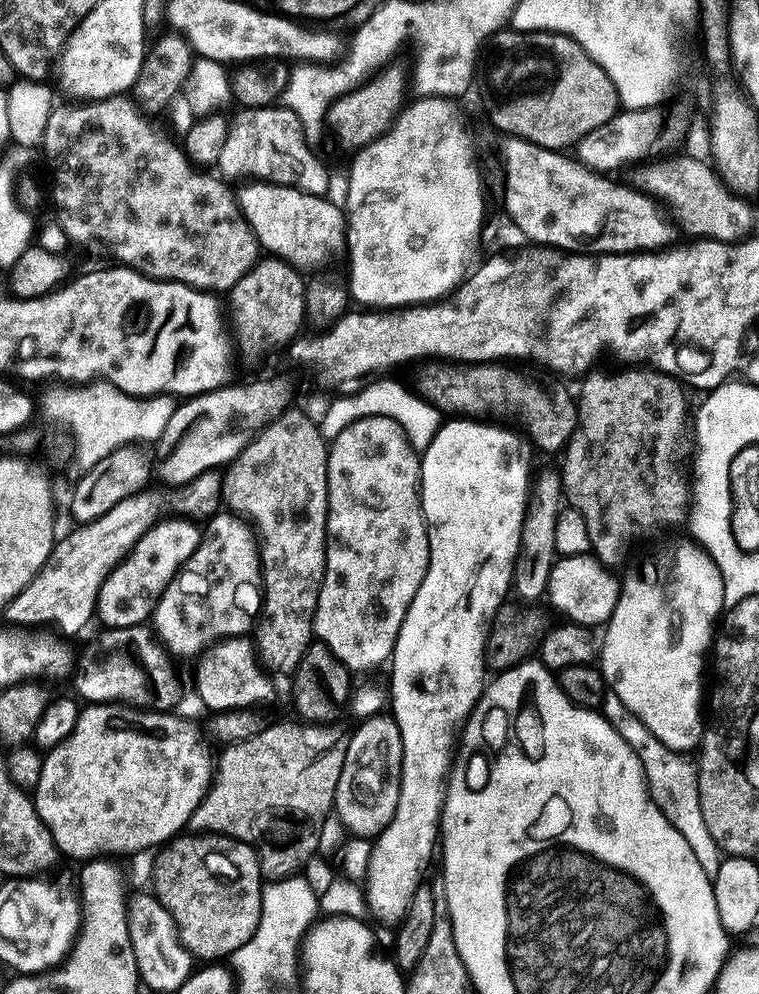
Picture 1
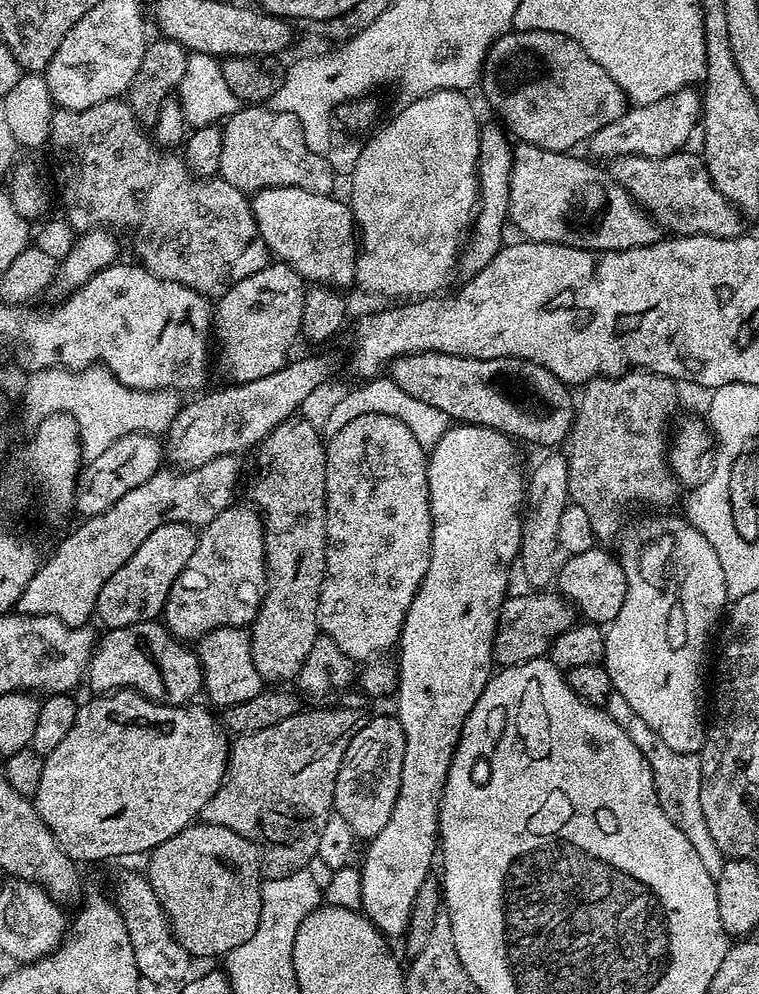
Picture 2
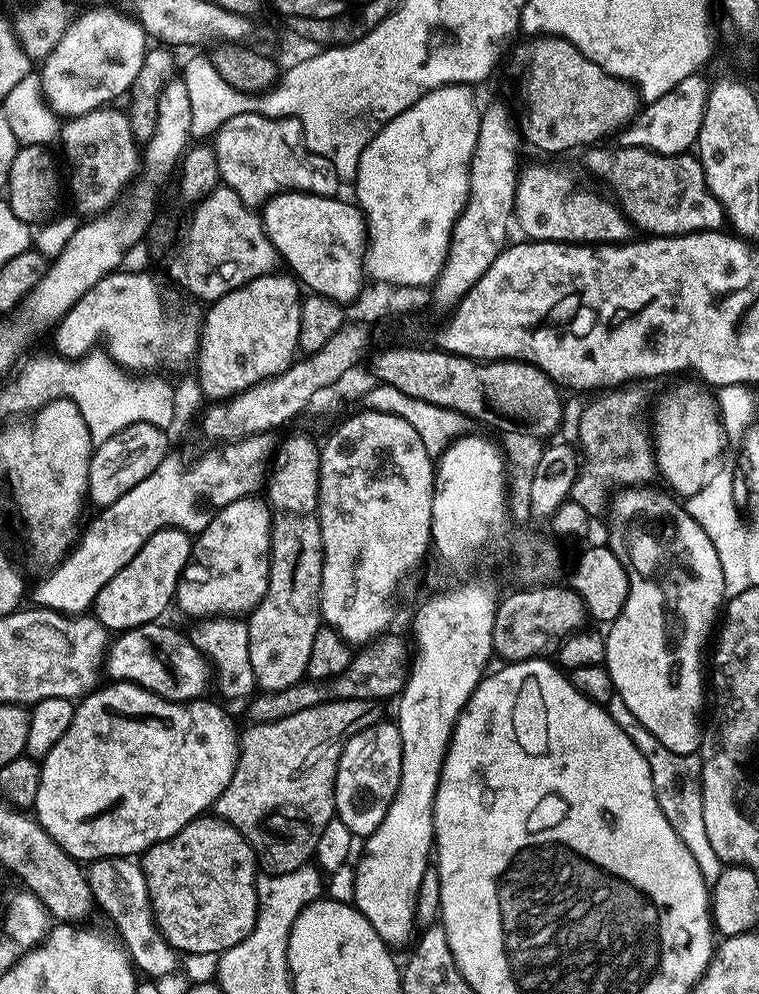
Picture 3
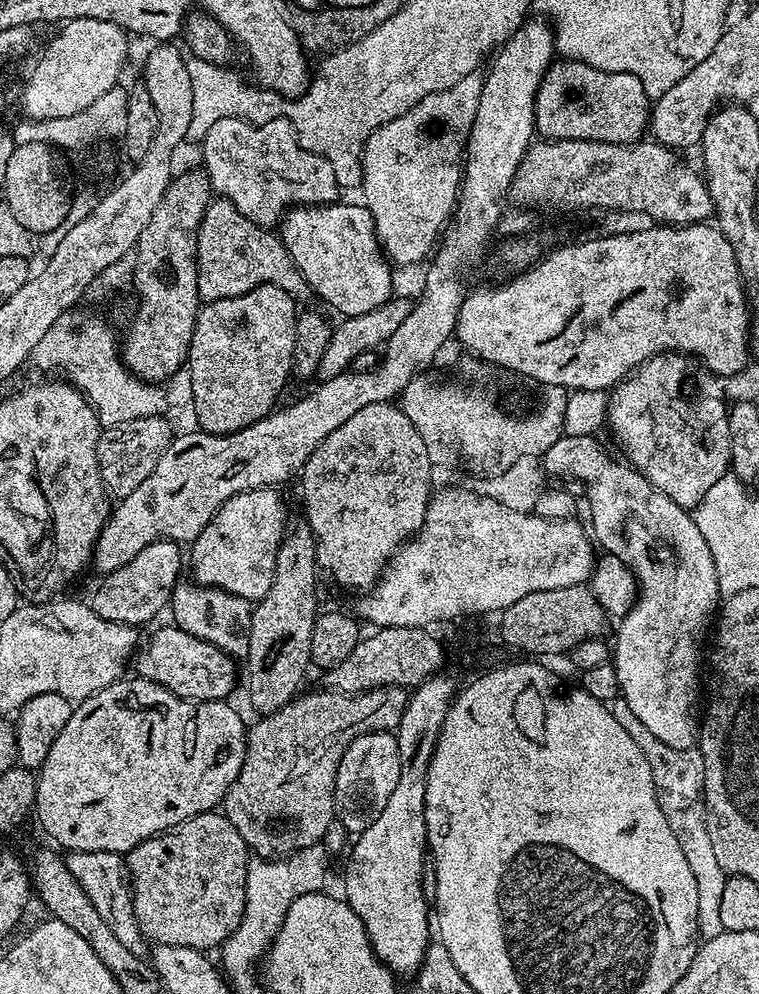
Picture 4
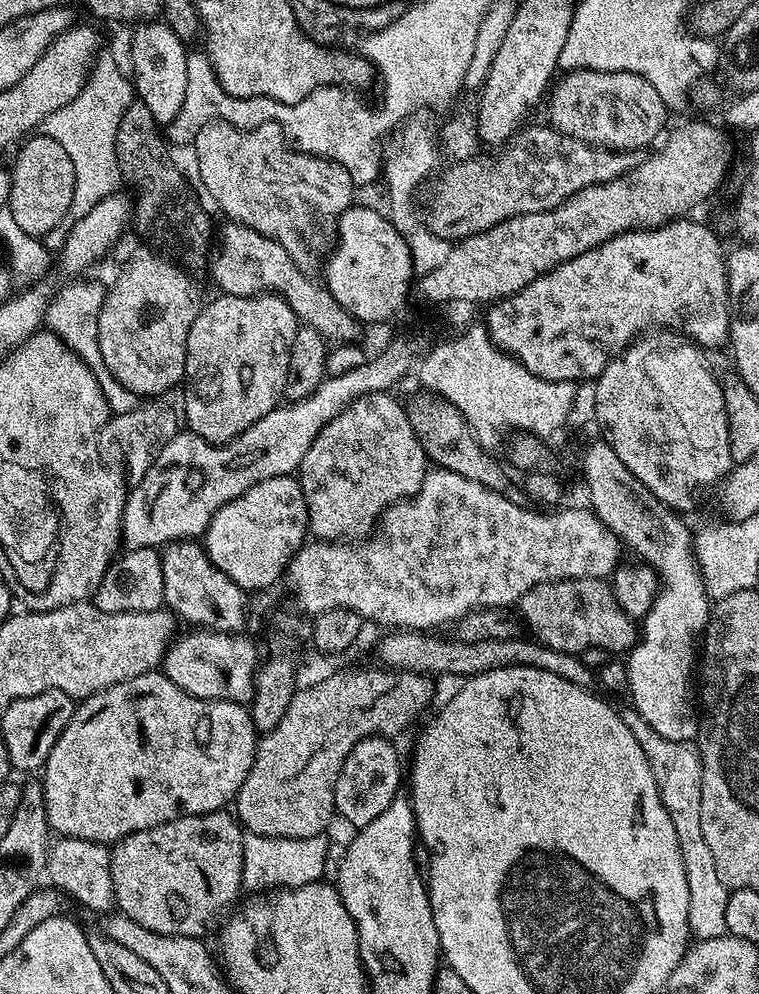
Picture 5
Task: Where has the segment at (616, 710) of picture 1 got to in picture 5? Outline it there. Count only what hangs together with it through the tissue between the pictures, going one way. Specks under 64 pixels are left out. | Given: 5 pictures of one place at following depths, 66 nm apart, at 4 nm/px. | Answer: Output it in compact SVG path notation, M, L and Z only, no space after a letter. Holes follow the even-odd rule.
M628 706L622 715L626 726L630 726L630 734L638 738L638 746L642 746L642 754L646 754L646 762L650 762L650 770L654 774L654 782L660 791L664 809L670 814L670 822L674 822L674 834L678 834L678 850L682 854L682 862L686 866L686 886L690 886L690 918L688 931L696 940L709 940L728 935L726 926L726 902L730 889L718 878L718 866L714 866L714 853L702 834L702 758L700 749L695 743L683 740L676 742L664 738L638 714L638 710Z

